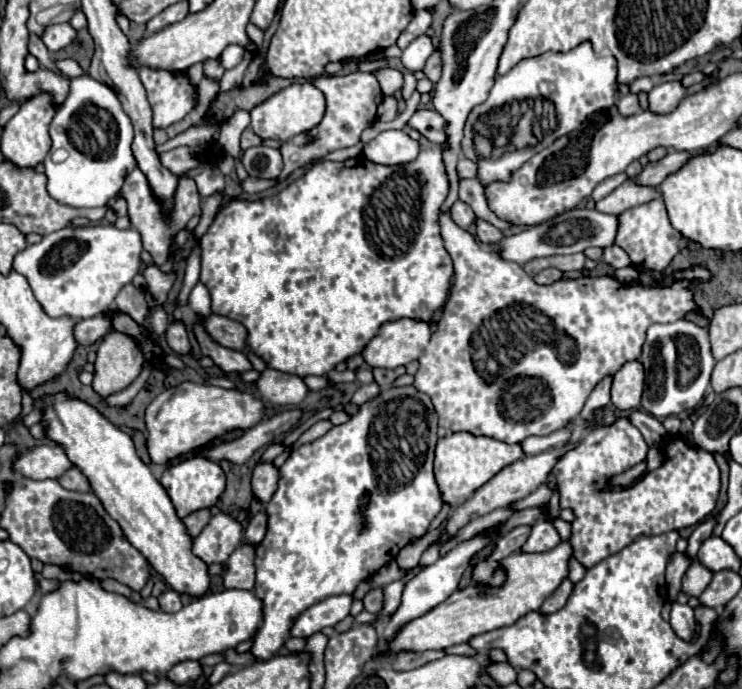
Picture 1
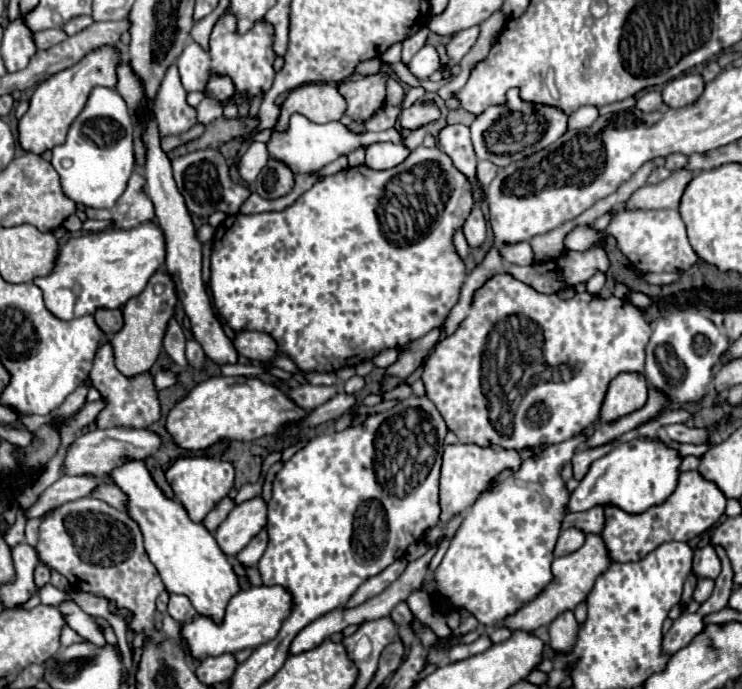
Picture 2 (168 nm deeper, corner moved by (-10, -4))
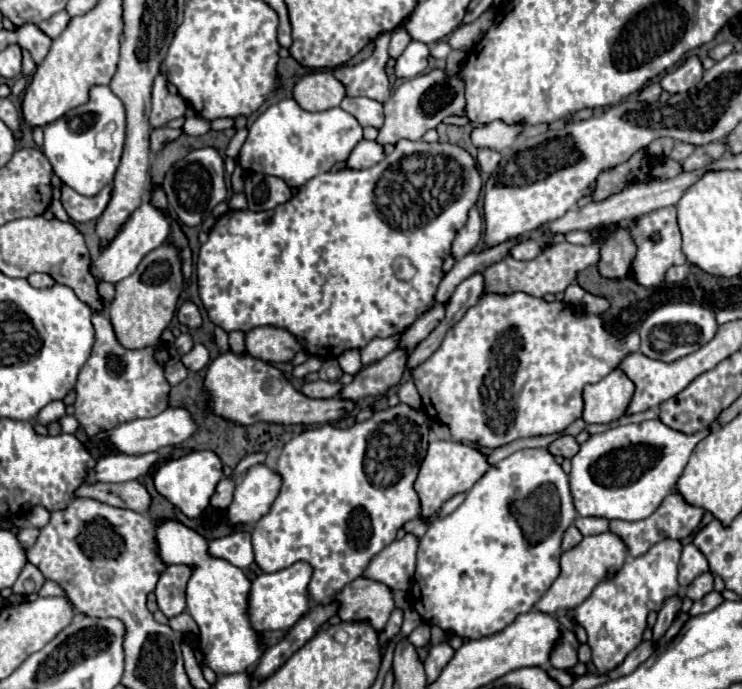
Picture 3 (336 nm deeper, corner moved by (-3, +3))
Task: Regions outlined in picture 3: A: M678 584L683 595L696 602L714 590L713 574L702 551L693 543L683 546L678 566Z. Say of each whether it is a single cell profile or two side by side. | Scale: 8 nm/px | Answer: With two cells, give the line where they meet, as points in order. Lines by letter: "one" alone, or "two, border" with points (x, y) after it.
A: two, border (708, 571), (699, 574), (683, 591)

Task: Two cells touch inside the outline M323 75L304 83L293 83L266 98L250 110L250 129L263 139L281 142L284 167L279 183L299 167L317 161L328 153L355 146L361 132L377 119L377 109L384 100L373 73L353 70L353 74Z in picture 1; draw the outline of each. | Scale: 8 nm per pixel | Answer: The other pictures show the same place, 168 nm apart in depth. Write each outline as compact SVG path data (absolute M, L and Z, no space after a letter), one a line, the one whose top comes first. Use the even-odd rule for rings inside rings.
M353 70L353 74L344 76L345 74L346 72L336 76L323 75L311 80L313 86L321 90L325 96L325 114L321 122L312 130L297 134L291 140L281 144L278 150L281 152L284 167L278 176L279 183L287 179L288 175L299 167L317 161L339 148L357 145L361 141L361 132L377 119L377 109L384 100L384 95L375 75L356 70Z
M311 80L293 83L283 90L266 98L261 105L250 110L250 129L263 139L277 140L285 143L297 134L305 133L317 126L325 114L326 100L321 90L313 86Z

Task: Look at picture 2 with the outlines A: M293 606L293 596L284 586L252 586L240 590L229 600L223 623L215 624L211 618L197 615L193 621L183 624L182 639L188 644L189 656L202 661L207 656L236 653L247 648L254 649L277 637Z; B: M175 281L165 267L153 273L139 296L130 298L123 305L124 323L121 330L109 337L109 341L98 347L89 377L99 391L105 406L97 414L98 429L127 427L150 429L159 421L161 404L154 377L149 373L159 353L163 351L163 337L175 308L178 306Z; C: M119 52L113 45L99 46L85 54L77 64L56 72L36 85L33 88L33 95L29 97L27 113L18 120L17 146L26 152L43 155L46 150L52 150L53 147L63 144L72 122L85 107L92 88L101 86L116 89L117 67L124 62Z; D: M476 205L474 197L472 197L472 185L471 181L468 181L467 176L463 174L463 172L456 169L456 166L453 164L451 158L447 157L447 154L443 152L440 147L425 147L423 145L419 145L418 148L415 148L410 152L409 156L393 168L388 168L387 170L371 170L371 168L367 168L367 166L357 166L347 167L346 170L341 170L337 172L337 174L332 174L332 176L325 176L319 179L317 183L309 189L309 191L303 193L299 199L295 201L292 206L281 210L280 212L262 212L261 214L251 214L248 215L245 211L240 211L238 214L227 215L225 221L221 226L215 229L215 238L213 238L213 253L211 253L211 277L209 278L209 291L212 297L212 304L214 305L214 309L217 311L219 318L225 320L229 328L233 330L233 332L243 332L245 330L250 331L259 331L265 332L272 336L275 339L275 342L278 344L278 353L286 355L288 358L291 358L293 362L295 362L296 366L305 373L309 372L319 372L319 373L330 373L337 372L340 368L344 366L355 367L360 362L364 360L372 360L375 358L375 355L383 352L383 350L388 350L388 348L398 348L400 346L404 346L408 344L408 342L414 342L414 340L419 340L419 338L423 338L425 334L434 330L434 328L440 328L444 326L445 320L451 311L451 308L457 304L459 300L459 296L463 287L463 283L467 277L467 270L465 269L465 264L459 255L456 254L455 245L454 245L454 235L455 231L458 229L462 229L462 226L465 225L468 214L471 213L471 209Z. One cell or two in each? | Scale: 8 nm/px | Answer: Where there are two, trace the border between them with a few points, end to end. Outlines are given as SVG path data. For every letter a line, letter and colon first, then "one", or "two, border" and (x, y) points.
A: one
B: two, border (109, 340), (113, 351), (114, 365), (125, 375), (129, 376), (148, 371)
C: one
D: one

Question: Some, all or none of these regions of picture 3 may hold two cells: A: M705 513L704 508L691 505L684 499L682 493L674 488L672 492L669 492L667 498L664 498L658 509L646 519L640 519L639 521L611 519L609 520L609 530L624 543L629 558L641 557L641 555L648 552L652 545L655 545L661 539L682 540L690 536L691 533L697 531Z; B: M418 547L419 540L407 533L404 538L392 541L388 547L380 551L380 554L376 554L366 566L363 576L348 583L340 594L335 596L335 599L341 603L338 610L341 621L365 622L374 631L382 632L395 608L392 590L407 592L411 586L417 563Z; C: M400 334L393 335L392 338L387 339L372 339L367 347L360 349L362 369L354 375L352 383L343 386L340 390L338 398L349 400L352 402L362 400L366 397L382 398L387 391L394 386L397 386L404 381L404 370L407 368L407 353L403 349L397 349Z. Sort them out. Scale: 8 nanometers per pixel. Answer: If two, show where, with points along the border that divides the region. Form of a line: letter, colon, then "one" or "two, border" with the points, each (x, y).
A: one
B: two, border (362, 576), (373, 581), (382, 582), (391, 590)
C: two, border (396, 348), (380, 358), (364, 367)

